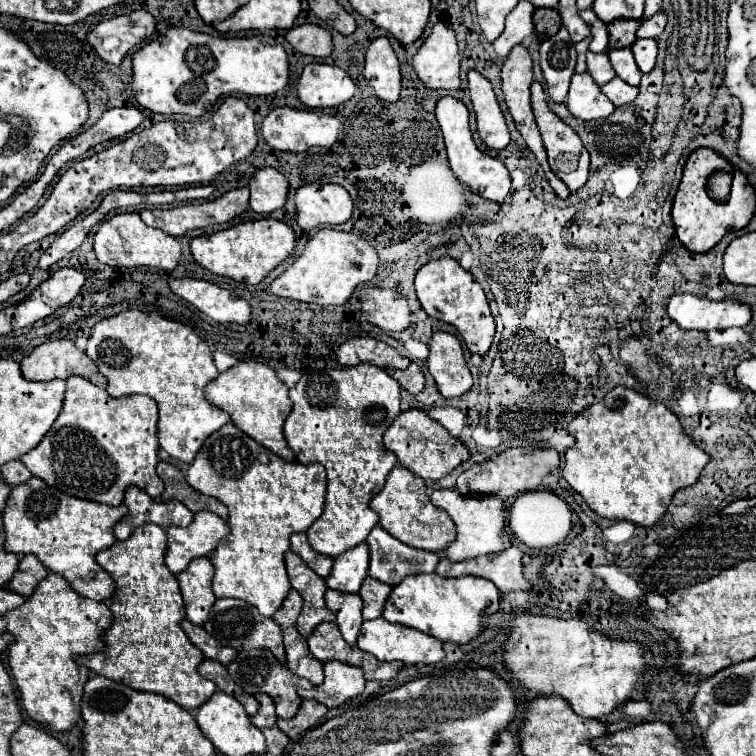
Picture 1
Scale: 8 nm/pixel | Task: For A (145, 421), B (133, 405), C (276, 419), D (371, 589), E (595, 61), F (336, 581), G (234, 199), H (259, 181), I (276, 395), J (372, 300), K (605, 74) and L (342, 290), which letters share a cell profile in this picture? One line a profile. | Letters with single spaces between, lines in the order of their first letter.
A B
C I
D
E K
F
G
H
J
L

